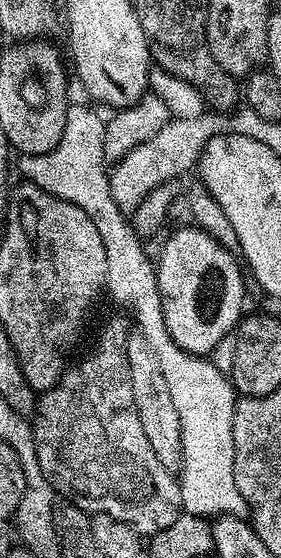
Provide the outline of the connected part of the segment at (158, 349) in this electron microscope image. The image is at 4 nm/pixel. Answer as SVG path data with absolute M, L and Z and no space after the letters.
M76 102L69 103L68 113L66 114L66 126L62 130L62 138L58 142L58 146L54 146L54 150L50 150L46 154L34 154L33 156L21 155L20 172L25 181L29 184L36 184L42 190L46 190L50 194L54 194L58 198L62 198L66 202L70 202L74 206L78 206L78 210L82 210L86 214L86 218L90 218L90 222L94 222L94 226L98 226L98 234L102 234L102 246L106 246L106 292L110 297L121 296L124 300L132 300L132 310L136 314L136 320L140 323L138 328L139 335L146 338L146 342L150 346L150 350L154 350L154 354L160 357L160 365L162 366L162 375L166 377L166 382L170 385L170 395L174 398L174 406L178 410L178 418L182 422L182 450L180 451L180 459L182 461L178 469L178 479L180 482L180 503L183 511L188 514L244 514L248 512L248 503L242 498L242 494L238 494L238 490L234 486L234 410L236 409L236 402L238 393L232 386L231 379L225 373L218 370L218 366L214 366L208 356L195 356L186 350L182 350L182 346L178 346L178 342L174 342L174 338L170 338L170 330L166 330L166 322L162 314L162 298L158 290L158 278L156 277L156 265L151 260L146 258L146 253L143 249L144 240L132 228L132 221L118 206L118 202L114 202L114 194L110 194L110 182L108 181L109 169L106 167L104 158L104 126L106 123L105 117L99 116L95 112L95 107L87 108L84 104L76 104Z

